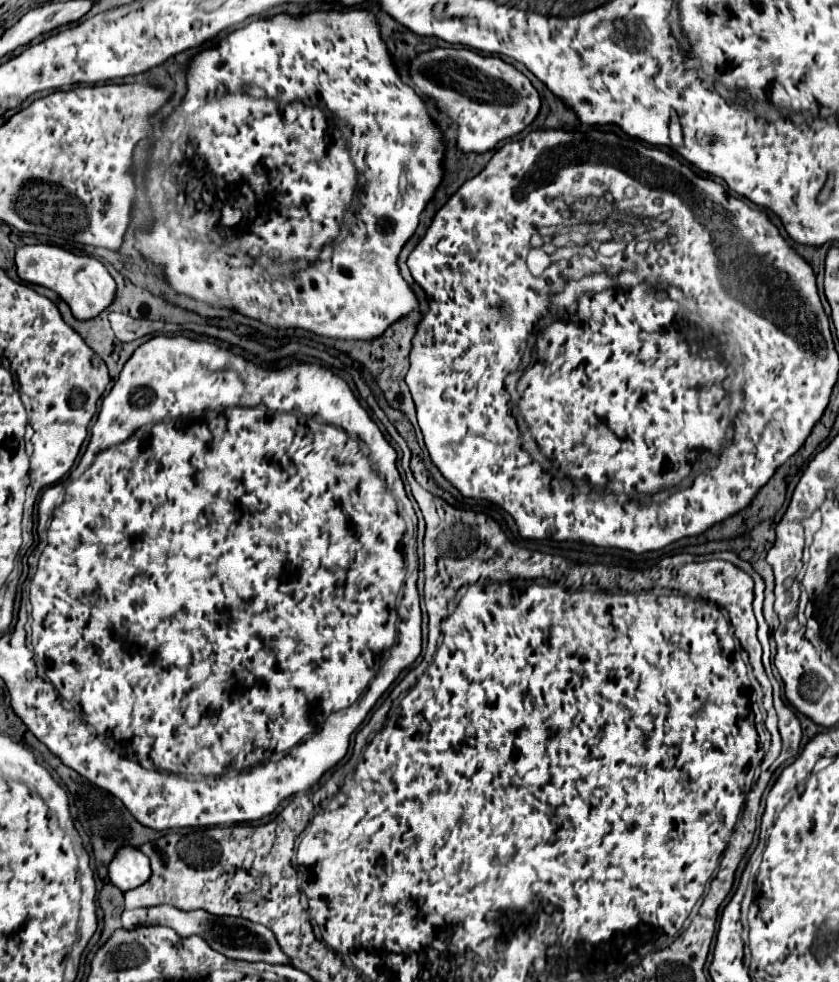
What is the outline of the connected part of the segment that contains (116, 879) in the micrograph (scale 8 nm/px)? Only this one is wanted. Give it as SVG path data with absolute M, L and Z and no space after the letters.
M135 847L119 849L109 863L109 877L111 883L117 885L123 893L147 883L147 879L151 877L151 865L147 855L143 855Z

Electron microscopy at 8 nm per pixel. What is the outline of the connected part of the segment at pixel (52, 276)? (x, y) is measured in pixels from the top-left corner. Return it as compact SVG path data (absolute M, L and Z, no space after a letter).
M29 245L17 249L15 265L21 281L43 285L55 291L71 307L75 319L93 319L99 313L103 313L115 299L117 285L105 269L105 265L95 257L79 257L53 245Z

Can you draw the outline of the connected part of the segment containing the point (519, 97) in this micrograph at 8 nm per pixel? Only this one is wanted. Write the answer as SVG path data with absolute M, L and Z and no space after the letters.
M437 47L409 61L409 79L431 97L437 109L457 127L457 147L463 153L485 153L501 139L521 133L537 117L541 99L531 81L501 57L481 55L471 49Z

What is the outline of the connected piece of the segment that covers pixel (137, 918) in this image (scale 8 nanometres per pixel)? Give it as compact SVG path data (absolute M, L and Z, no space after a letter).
M157 905L157 907L149 907L149 909L133 909L133 911L123 911L121 915L123 921L123 929L135 929L135 927L143 927L143 925L165 925L175 929L181 937L191 937L191 935L201 935L215 951L223 953L229 959L241 959L241 961L249 961L249 963L271 963L271 965L291 965L291 959L281 951L275 935L271 929L251 923L247 919L239 919L239 917L215 917L209 915L207 911L179 911L175 907L169 905Z

